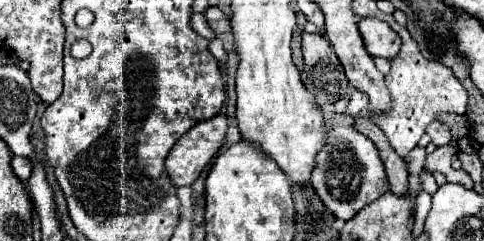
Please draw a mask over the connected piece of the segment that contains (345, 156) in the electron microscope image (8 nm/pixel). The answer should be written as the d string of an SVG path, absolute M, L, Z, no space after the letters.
M334 126L326 138L326 148L318 154L312 186L326 208L342 220L350 220L362 208L388 192L388 176L374 144L352 126Z

